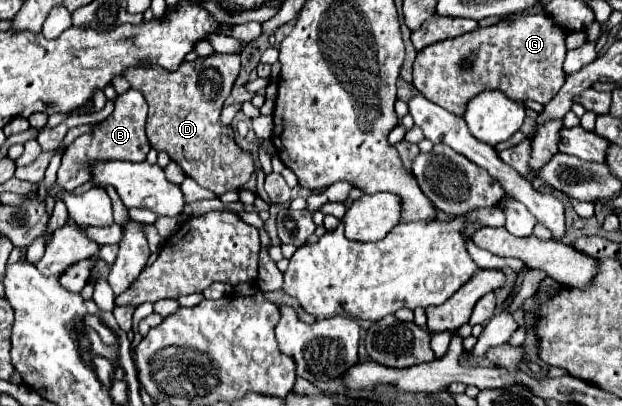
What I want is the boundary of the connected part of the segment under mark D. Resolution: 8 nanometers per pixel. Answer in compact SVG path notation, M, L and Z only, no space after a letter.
M210 54L192 62L182 62L178 70L158 70L158 66L146 66L146 70L130 70L124 78L132 88L140 90L148 102L146 136L152 148L168 152L170 158L194 178L202 188L214 190L222 196L228 190L242 188L252 172L252 156L246 154L232 138L232 128L220 122L220 110L228 98L232 84L240 72L240 54Z

